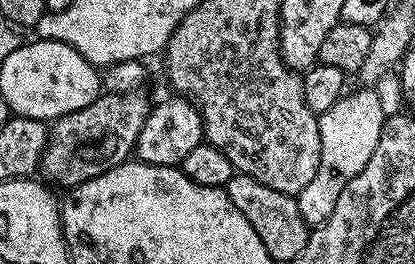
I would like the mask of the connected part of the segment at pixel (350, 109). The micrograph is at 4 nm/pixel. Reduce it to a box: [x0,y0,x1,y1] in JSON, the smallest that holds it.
[298,89,385,229]

